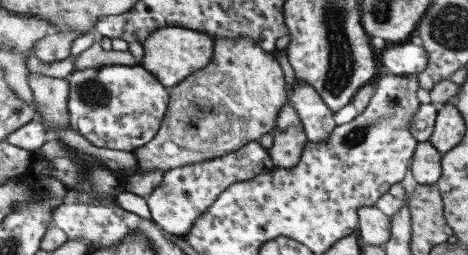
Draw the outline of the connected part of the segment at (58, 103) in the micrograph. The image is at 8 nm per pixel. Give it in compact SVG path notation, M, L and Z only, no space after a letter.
M29 73L27 84L31 89L35 111L45 121L47 129L70 127L67 112L69 84L66 78L46 77Z

